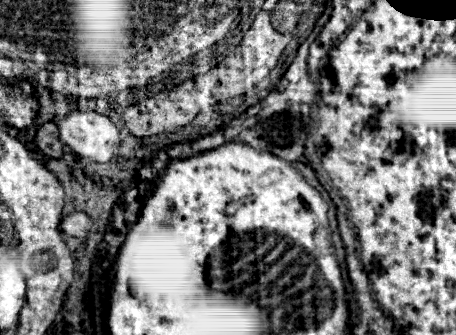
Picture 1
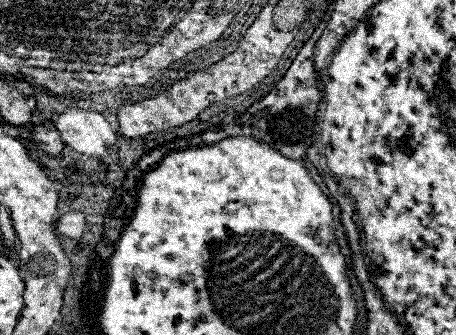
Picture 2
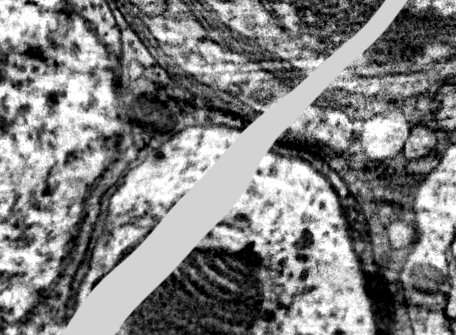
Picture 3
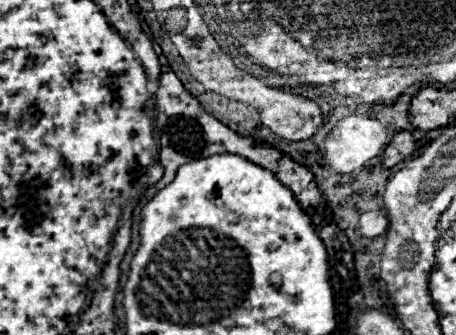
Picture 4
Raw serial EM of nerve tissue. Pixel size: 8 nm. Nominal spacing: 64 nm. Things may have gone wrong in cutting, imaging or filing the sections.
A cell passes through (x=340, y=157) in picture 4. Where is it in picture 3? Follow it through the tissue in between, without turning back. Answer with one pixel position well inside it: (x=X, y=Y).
(x=382, y=137)

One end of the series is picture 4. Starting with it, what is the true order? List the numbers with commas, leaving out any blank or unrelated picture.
4, 1, 2, 3

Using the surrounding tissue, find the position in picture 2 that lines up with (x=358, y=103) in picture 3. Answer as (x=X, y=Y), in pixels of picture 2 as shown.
(x=105, y=96)

